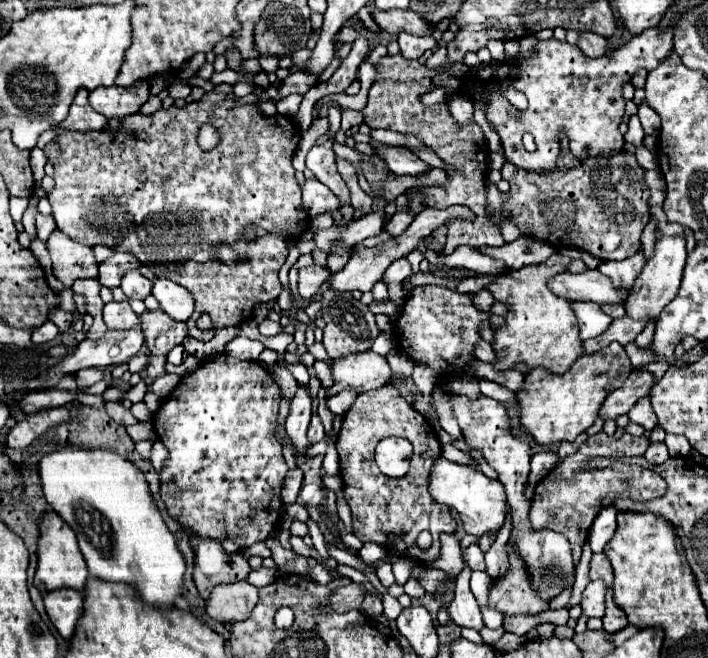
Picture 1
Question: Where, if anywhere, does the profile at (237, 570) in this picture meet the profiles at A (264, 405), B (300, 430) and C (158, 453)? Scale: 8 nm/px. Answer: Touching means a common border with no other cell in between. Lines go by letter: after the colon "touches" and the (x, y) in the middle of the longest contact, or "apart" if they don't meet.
A: touches (214, 538)
B: apart
C: apart

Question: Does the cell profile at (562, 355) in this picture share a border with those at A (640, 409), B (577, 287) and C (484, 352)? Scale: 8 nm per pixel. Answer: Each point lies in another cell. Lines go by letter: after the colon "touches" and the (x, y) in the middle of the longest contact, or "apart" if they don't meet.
A: apart
B: touches (554, 292)
C: touches (496, 354)

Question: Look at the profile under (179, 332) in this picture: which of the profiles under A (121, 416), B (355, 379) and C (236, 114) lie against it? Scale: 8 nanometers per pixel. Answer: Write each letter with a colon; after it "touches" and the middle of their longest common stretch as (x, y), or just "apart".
A: apart
B: apart
C: touches (187, 327)

